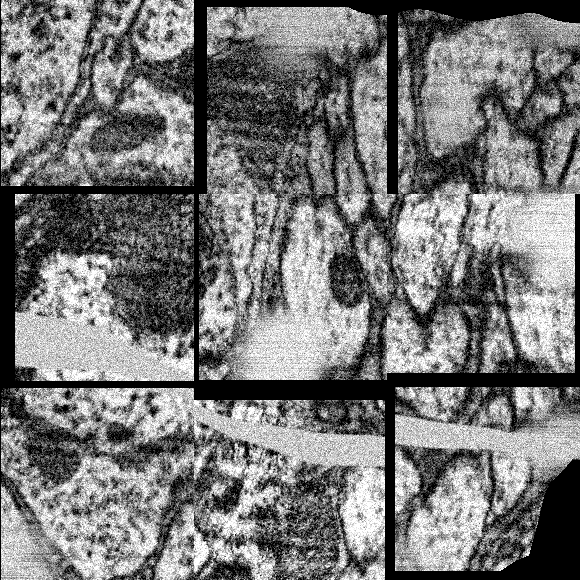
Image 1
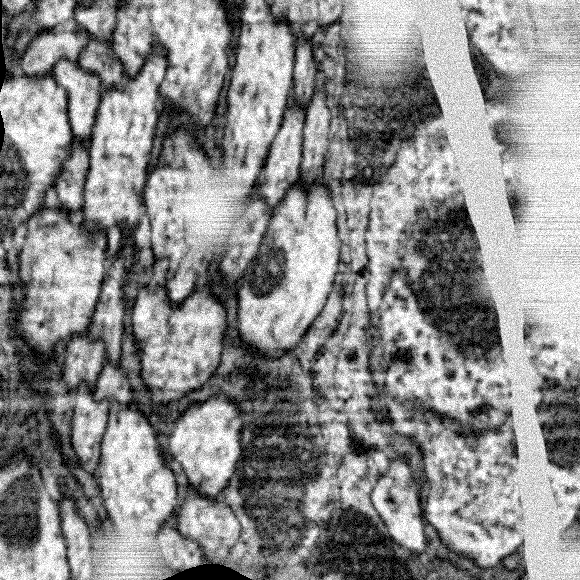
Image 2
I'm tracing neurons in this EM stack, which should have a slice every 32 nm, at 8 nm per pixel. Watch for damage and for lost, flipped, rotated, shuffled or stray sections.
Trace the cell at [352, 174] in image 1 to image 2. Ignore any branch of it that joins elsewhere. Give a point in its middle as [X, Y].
[283, 166]

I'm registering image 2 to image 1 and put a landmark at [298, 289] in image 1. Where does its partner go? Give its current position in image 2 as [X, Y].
[314, 285]

